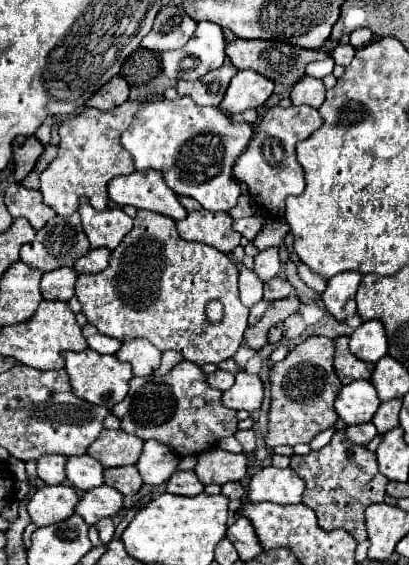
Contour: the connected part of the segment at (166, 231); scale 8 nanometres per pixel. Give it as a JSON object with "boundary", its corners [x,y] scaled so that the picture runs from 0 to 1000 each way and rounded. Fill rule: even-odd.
{"boundary":[[[335,372],[330,400],[271,446],[267,471],[242,485],[188,488],[183,524],[198,535],[198,552],[213,559],[213,570],[232,577],[247,591],[286,598],[296,605],[355,598],[394,623],[428,619],[452,637],[496,648],[535,644],[555,634],[570,634],[570,627],[589,612],[609,549],[584,531],[579,492],[584,492],[579,474],[560,464],[560,457],[545,446],[491,428],[443,425],[433,418],[428,393],[399,379]],[[521,531],[535,531],[545,538],[545,563],[535,570],[516,570],[506,563],[506,538]]]}

